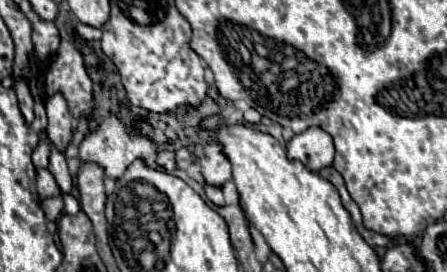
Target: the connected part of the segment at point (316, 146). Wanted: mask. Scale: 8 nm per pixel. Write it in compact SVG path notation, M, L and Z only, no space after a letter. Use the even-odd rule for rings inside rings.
M312 126L292 136L292 140L286 144L286 152L288 158L300 160L308 170L316 172L320 168L332 166L334 142L328 132L318 126Z

